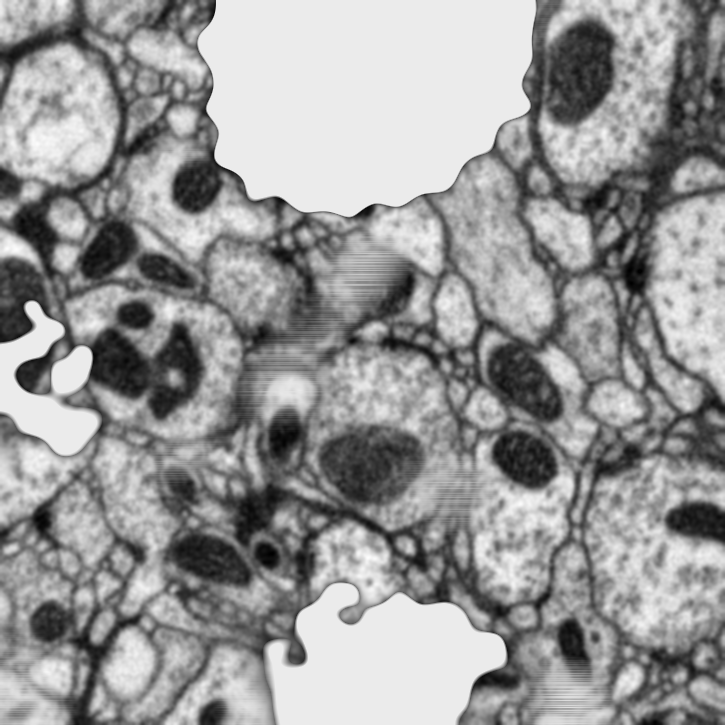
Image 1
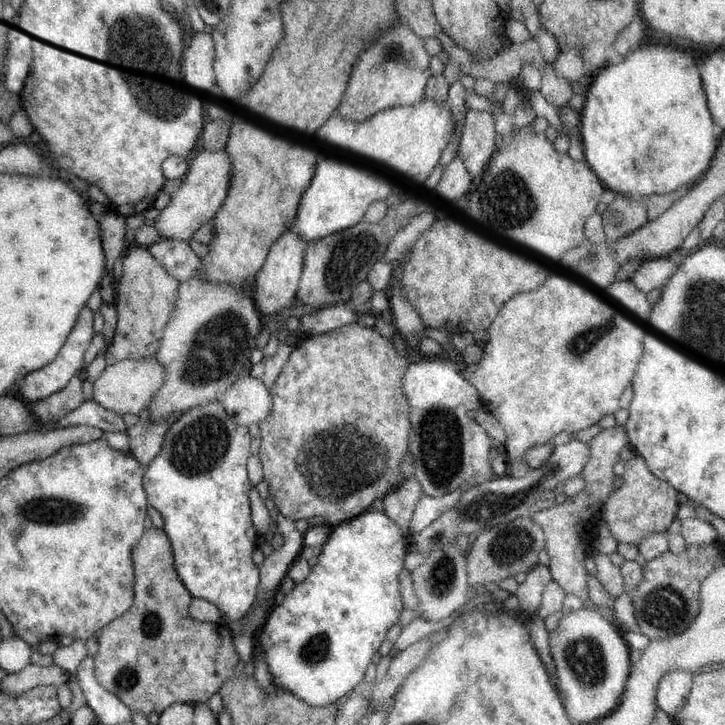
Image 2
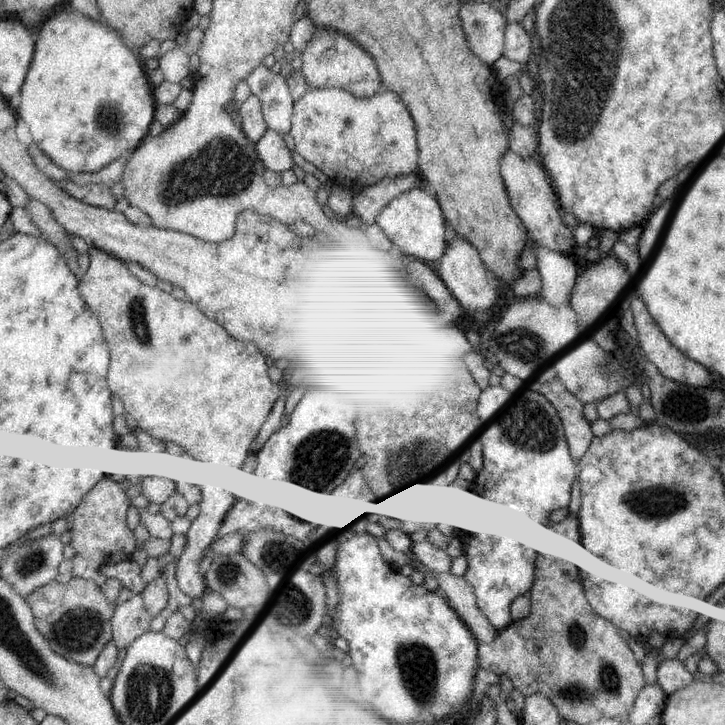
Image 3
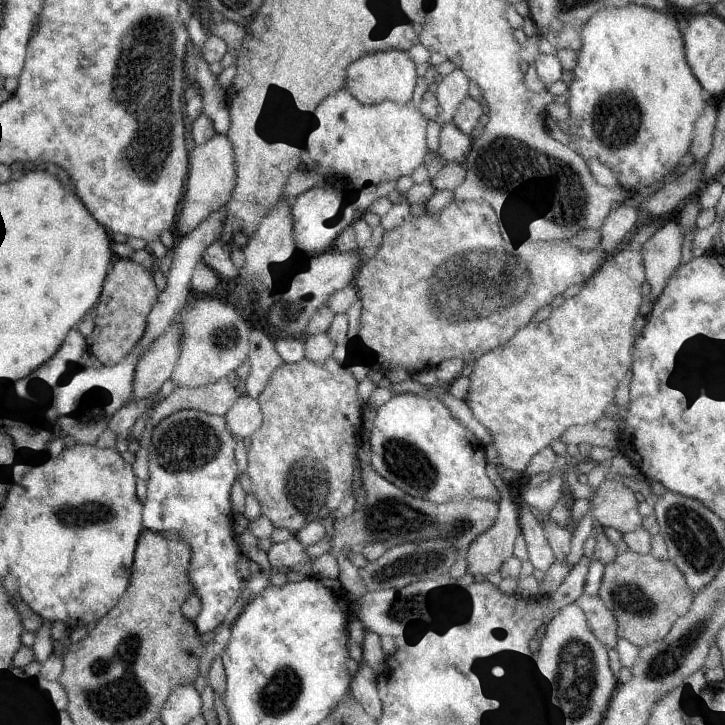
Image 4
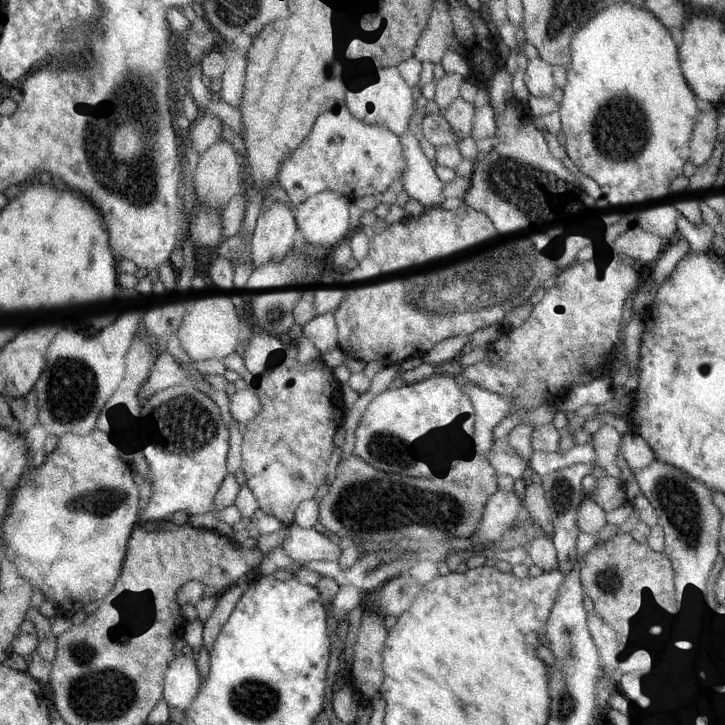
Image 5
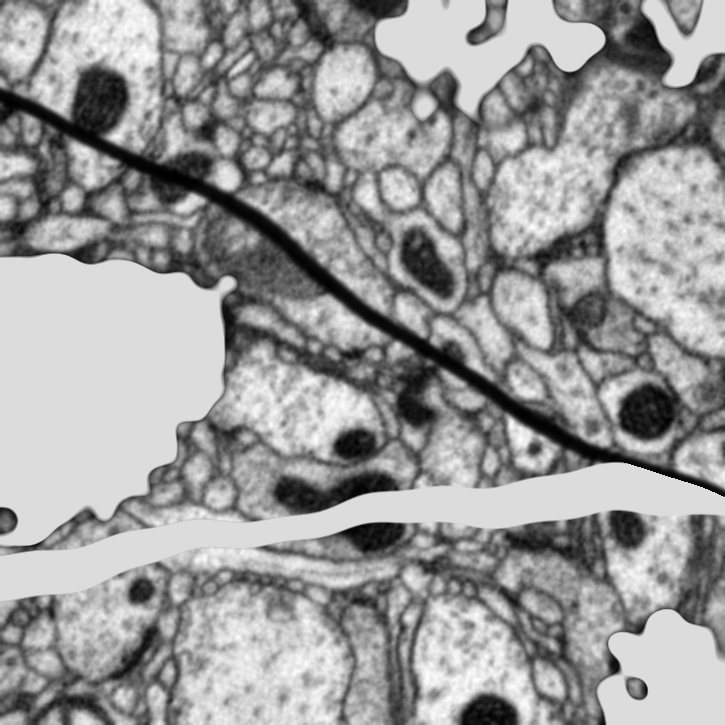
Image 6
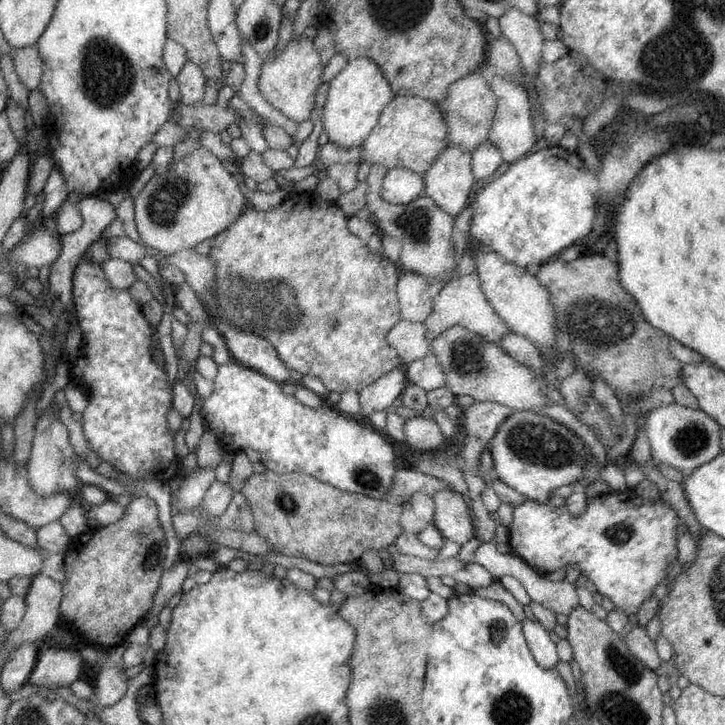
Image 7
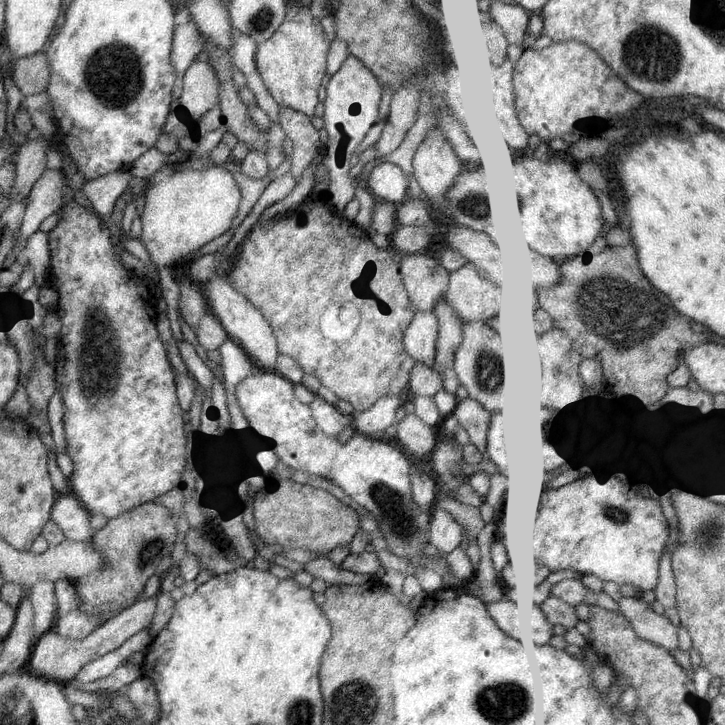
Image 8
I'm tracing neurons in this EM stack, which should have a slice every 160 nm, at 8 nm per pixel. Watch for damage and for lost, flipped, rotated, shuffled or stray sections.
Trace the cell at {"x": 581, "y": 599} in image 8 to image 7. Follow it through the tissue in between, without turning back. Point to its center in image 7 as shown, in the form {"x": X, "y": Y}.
{"x": 561, "y": 598}

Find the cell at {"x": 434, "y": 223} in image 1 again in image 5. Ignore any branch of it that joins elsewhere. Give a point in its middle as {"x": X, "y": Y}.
{"x": 322, "y": 219}

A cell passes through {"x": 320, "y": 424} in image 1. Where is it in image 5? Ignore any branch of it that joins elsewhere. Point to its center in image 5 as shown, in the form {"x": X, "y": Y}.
{"x": 285, "y": 453}

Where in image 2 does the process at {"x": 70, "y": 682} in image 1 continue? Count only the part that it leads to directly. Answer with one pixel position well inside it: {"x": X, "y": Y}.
{"x": 672, "y": 689}

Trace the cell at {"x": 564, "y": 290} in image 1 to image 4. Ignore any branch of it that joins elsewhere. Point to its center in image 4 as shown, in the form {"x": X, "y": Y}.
{"x": 130, "y": 293}

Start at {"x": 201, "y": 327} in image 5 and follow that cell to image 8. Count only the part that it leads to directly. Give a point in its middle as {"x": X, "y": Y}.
{"x": 475, "y": 299}

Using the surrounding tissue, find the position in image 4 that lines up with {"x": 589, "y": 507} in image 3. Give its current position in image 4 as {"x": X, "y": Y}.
{"x": 131, "y": 524}

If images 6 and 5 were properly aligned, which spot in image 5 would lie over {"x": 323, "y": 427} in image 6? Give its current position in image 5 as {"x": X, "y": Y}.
{"x": 403, "y": 436}

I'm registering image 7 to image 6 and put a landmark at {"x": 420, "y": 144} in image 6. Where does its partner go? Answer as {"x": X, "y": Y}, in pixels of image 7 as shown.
{"x": 425, "y": 153}

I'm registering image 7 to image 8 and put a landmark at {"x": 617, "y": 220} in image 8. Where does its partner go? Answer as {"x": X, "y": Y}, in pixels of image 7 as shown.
{"x": 598, "y": 227}

